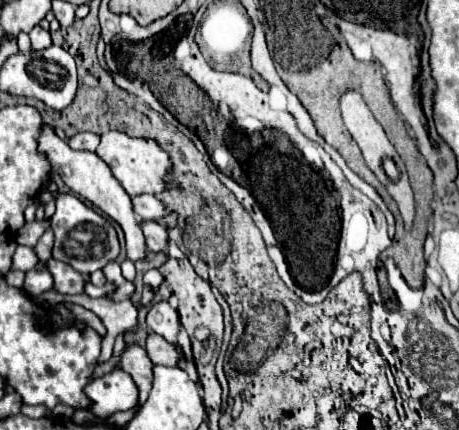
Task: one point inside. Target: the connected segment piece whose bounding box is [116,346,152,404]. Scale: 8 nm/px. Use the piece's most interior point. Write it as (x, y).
(134, 361)

